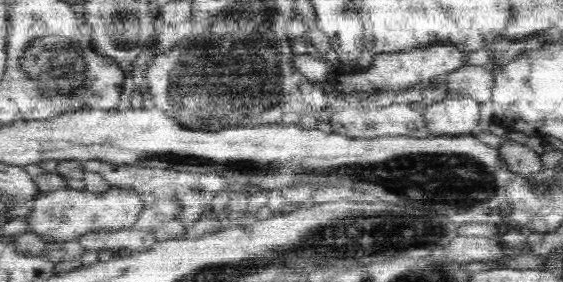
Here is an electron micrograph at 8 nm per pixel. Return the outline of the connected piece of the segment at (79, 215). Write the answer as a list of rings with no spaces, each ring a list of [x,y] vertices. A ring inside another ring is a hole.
[[[109,185],[104,192],[92,192],[86,188],[74,190],[65,186],[39,193],[33,211],[26,218],[29,222],[28,230],[39,234],[48,242],[81,240],[86,232],[130,228],[134,226],[145,208],[143,193],[135,188],[127,188],[126,185]]]

